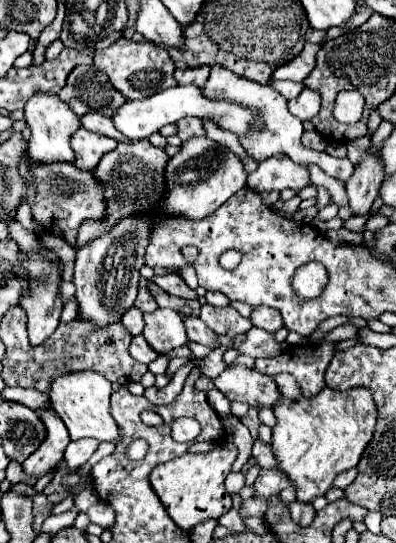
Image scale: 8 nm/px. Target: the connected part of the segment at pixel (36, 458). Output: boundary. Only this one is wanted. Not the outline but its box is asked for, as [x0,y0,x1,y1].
[23,408,71,478]

